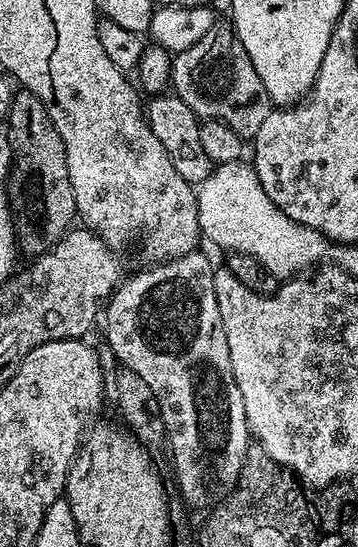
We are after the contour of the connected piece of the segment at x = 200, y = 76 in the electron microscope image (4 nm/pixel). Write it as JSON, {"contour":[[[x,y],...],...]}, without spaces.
{"contour":[[[215,24],[207,36],[195,40],[191,48],[176,51],[172,59],[171,90],[197,115],[198,119],[217,119],[233,129],[242,140],[251,140],[259,132],[259,124],[267,120],[271,103],[247,56],[247,48],[239,40],[232,25]]]}

